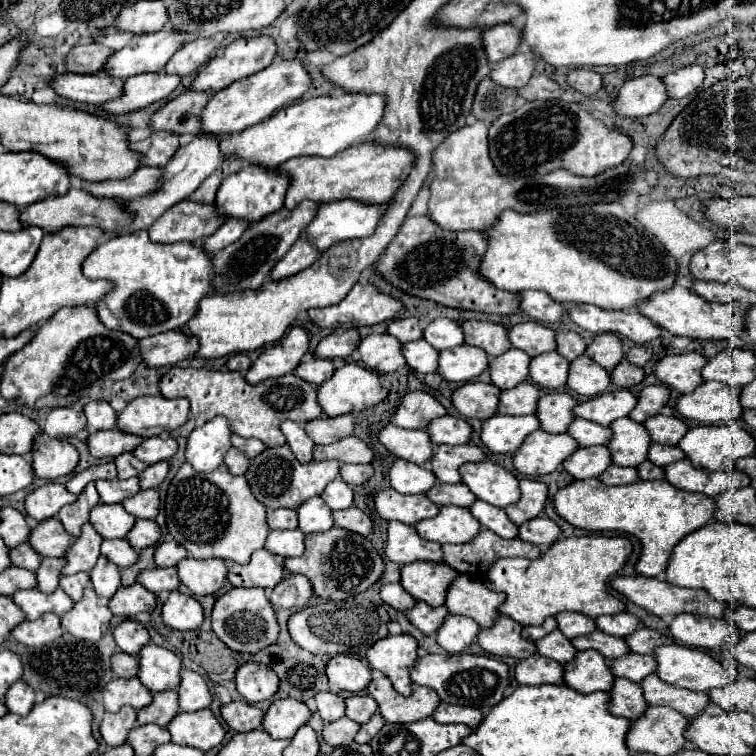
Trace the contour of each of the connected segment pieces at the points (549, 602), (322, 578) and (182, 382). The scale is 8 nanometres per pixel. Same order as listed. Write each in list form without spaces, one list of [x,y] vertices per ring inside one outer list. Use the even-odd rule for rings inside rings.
[[[581,536],[559,538],[535,560],[527,558],[499,558],[491,564],[483,584],[493,592],[507,594],[499,612],[515,622],[529,626],[541,624],[547,616],[557,612],[579,612],[589,618],[603,614],[619,614],[625,610],[623,602],[607,590],[607,580],[623,568],[633,546],[623,536]]]
[[[331,528],[305,536],[305,552],[299,558],[287,558],[285,570],[311,580],[313,594],[323,600],[347,600],[365,592],[383,574],[383,560],[373,544],[355,532]]]
[[[173,366],[161,376],[159,390],[161,394],[165,392],[163,396],[167,398],[185,396],[191,402],[191,416],[197,420],[197,424],[203,424],[215,416],[225,416],[233,434],[243,438],[257,438],[265,446],[281,446],[285,442],[279,430],[283,420],[305,424],[323,414],[321,406],[317,404],[317,390],[293,374],[269,378],[259,384],[247,384],[241,372]]]

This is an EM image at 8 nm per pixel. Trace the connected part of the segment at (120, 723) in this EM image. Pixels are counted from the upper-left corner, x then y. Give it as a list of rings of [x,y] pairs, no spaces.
[[[123,706],[119,712],[105,712],[103,722],[99,726],[99,732],[107,746],[119,746],[125,742],[127,732],[135,726],[137,720],[137,710],[131,706]]]

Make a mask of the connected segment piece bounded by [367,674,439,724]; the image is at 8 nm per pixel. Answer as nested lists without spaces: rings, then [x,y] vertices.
[[[375,674],[367,686],[367,694],[379,704],[385,722],[417,722],[431,716],[439,704],[437,694],[427,686],[415,686],[411,696],[401,696],[391,688],[391,680]]]

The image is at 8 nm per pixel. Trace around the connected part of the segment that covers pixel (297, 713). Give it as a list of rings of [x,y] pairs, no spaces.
[[[275,700],[263,718],[263,728],[271,738],[291,738],[309,718],[311,710],[305,702]]]

